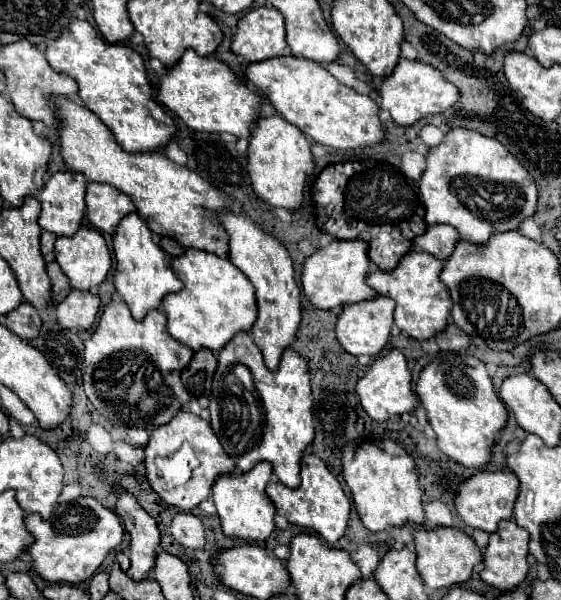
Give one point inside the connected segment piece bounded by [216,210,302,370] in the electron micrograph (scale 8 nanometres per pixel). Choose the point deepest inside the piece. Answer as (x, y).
(264, 259)

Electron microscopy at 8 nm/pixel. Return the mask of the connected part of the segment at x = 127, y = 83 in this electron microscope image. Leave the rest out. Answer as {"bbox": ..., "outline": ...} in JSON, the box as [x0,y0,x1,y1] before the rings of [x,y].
{"bbox":[44,20,176,152],"outline":[[[70,20],[58,38],[48,44],[44,54],[56,72],[64,72],[78,82],[78,100],[110,128],[126,152],[158,150],[176,132],[172,118],[152,98],[152,86],[140,54],[128,46],[102,40],[88,20]]]}

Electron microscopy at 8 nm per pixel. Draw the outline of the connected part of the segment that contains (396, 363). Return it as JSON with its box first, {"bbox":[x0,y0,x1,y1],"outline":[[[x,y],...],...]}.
{"bbox":[356,348,416,420],"outline":[[[396,348],[388,350],[384,356],[376,358],[370,366],[370,370],[358,380],[356,394],[360,396],[362,408],[374,418],[374,420],[388,420],[390,416],[398,416],[404,412],[412,412],[416,406],[416,398],[412,394],[412,376],[406,366],[406,358]]]}

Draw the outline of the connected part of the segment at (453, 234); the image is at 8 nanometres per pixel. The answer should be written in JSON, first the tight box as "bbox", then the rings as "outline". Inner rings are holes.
{"bbox":[412,224,460,260],"outline":[[[430,224],[422,236],[416,236],[416,240],[412,240],[412,246],[416,250],[424,250],[424,252],[434,254],[436,258],[444,260],[444,258],[448,258],[448,254],[452,254],[458,238],[460,238],[460,234],[452,226]]]}

